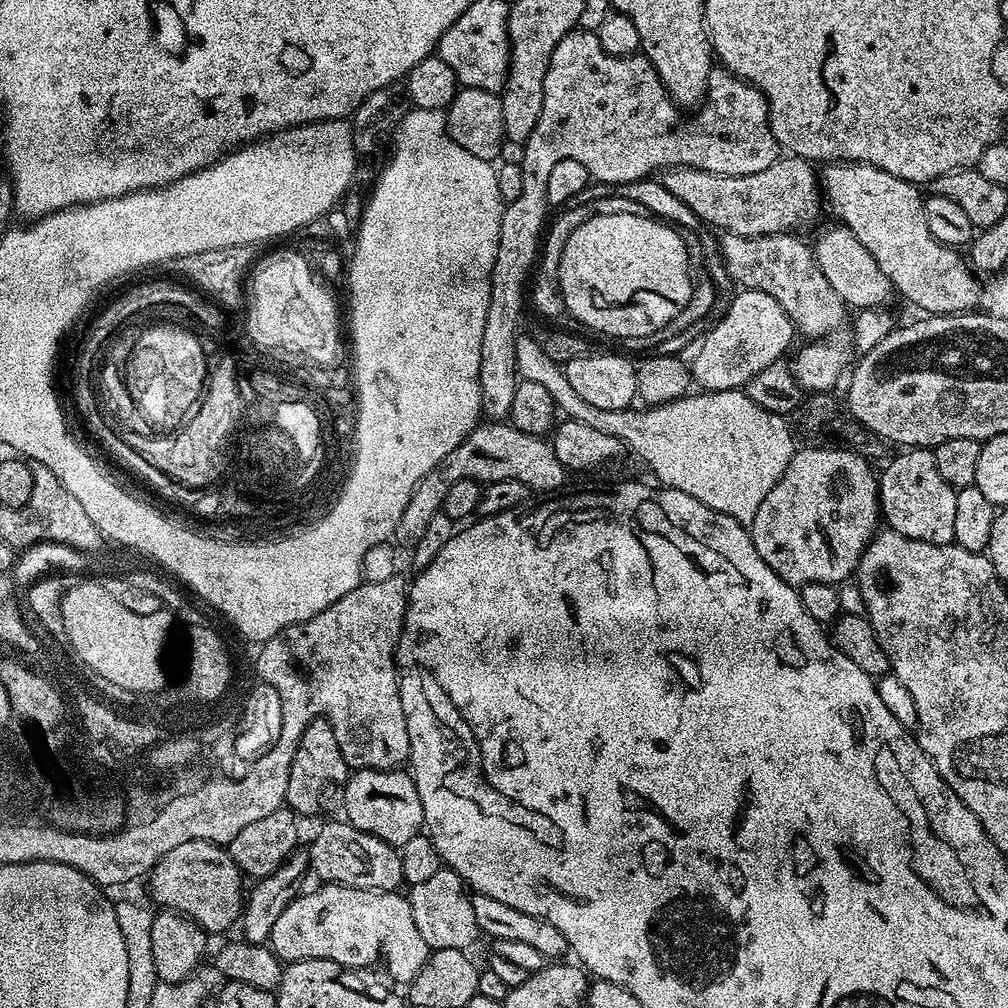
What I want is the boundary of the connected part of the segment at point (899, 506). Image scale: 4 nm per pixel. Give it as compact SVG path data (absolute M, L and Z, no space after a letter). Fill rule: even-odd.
M910 448L901 453L901 456L892 456L885 463L884 473L879 473L878 476L883 523L911 540L931 544L953 543L957 489L948 485L942 474L938 474L938 466L934 466L934 451L927 448Z

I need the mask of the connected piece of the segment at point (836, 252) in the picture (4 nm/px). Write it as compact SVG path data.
M835 226L828 228L814 243L814 255L816 264L826 276L826 282L838 290L838 294L843 298L845 305L849 309L859 310L861 308L878 308L887 305L887 300L894 296L894 289L890 278L882 274L882 266L874 262L870 250L854 238L854 234L848 228Z

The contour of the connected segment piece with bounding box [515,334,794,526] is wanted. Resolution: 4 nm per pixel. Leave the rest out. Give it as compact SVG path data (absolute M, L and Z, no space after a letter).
M524 334L517 337L515 360L517 375L523 380L541 383L549 391L557 409L567 419L580 421L602 434L618 437L621 443L627 447L629 445L650 466L663 487L682 490L682 494L698 498L698 502L734 518L739 524L752 525L754 514L758 514L758 506L762 506L762 498L766 498L778 478L782 478L792 457L794 432L789 421L783 415L756 405L744 390L731 388L725 392L704 392L700 396L689 394L679 400L671 400L668 404L633 406L622 411L603 410L598 406L591 406L590 402L585 402L578 394L574 394L563 367L548 357L535 337Z

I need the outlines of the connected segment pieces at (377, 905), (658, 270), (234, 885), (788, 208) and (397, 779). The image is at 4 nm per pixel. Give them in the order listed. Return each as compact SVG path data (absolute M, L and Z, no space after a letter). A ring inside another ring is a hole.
M321 883L313 892L305 891L282 910L278 922L274 922L270 947L282 962L294 960L329 960L338 962L341 969L364 968L381 956L388 972L403 986L411 985L412 979L422 970L430 955L428 944L414 926L414 914L410 914L407 895L395 892L379 892L365 888L351 888L341 884Z
M619 212L618 214L606 214L605 216L595 216L578 230L570 234L566 246L562 250L562 258L558 265L558 275L560 278L560 299L566 312L569 312L580 324L585 324L588 328L593 328L596 332L605 332L608 336L653 336L655 337L683 308L688 305L694 291L693 281L688 281L688 252L684 249L685 237L677 229L667 225L662 220L657 220L648 214L640 212Z
M191 840L182 842L182 846L174 846L170 854L162 857L156 867L150 873L152 880L152 892L156 895L156 900L165 909L173 913L183 913L191 917L208 934L213 932L224 932L228 927L235 925L242 915L242 892L240 896L240 880L242 873L240 868L228 853L227 847L212 844L208 840Z
M788 154L781 156L765 170L746 176L718 176L708 171L699 171L694 167L674 167L665 169L659 175L659 181L666 186L670 194L682 200L693 210L700 220L721 231L736 233L742 237L776 235L780 232L794 232L806 224L812 223L822 208L822 196L816 176L809 161Z
M362 768L353 771L342 785L344 791L344 812L347 823L354 825L382 842L399 846L410 842L410 838L421 835L424 828L422 798L418 798L416 783L404 770L374 770Z

